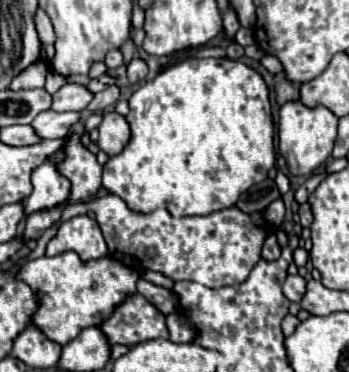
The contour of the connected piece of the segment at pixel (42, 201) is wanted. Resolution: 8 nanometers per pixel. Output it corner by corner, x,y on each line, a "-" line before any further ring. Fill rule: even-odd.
44,160
44,164
32,172
32,188
32,194
24,200
26,216
66,204
70,198
70,180
56,172
52,160

